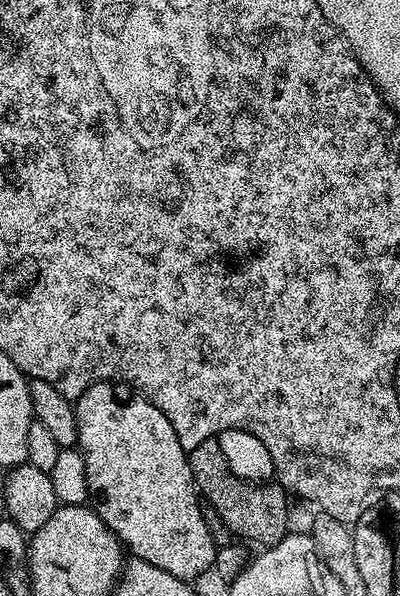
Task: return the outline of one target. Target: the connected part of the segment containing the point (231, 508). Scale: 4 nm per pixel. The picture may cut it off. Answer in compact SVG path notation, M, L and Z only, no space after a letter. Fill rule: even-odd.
M207 438L198 444L198 448L188 451L188 463L192 479L203 501L214 504L218 516L230 528L237 539L245 543L257 542L257 547L267 548L281 542L290 532L288 526L289 495L279 484L257 484L240 479L227 467L216 438Z

